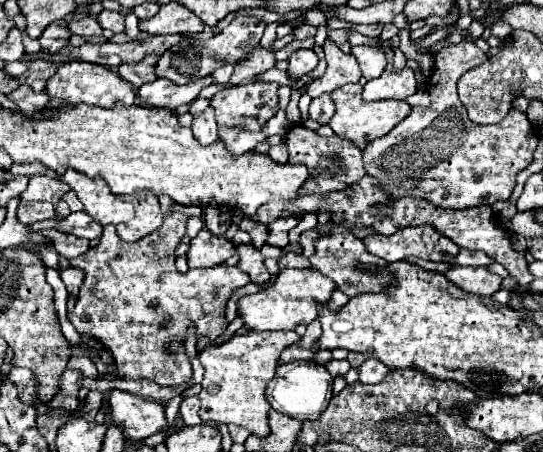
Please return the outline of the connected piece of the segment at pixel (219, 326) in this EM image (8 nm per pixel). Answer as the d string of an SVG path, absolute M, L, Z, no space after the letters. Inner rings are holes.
M160 195L158 200L164 224L154 234L130 244L116 236L116 248L90 248L86 254L70 260L70 264L82 268L86 276L68 320L78 334L90 334L102 348L110 350L114 364L124 378L146 378L160 386L180 386L192 378L190 360L184 348L186 330L196 326L198 338L218 338L228 326L228 298L238 288L250 284L250 276L238 270L238 266L226 264L180 274L174 266L174 250L186 236L188 218L200 216L202 208L186 210L167 195ZM172 342L178 342L180 348L172 356L166 356L166 346Z

